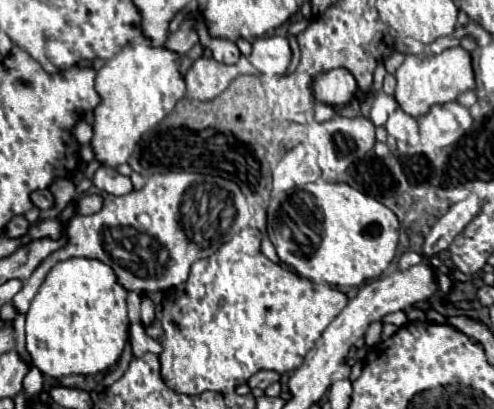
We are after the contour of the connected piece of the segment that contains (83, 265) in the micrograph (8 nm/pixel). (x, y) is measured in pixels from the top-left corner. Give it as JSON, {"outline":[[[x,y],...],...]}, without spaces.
{"outline":[[[68,258],[58,262],[48,272],[48,278],[42,282],[38,294],[30,302],[30,310],[26,312],[26,350],[32,364],[52,378],[70,374],[94,376],[114,368],[128,340],[126,298],[128,290],[120,286],[116,272],[108,264],[92,258]]]}

